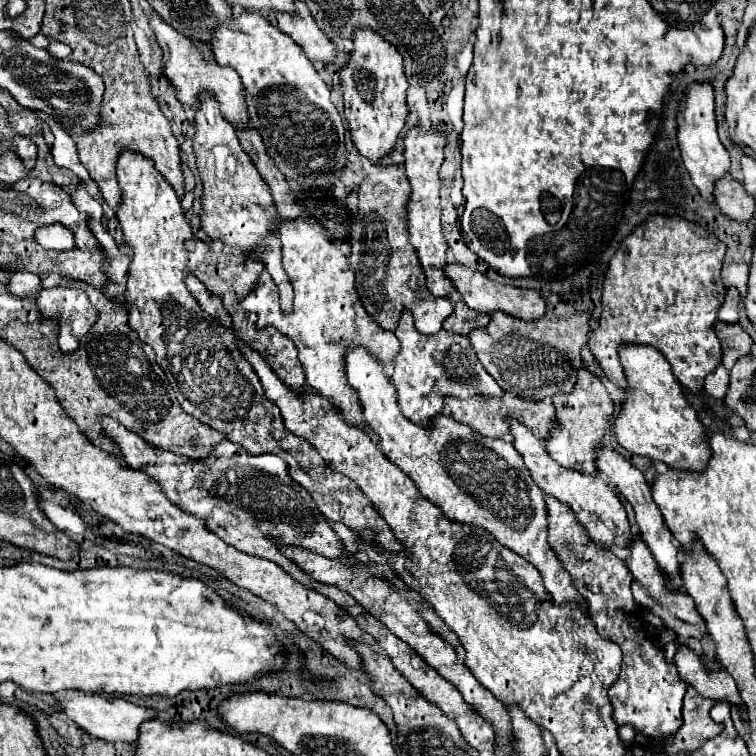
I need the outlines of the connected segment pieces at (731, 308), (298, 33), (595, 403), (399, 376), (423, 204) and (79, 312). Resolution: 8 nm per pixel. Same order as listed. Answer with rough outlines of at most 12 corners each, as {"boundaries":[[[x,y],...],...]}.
{"boundaries":[[[728,288],[718,320],[736,324],[740,292]],[[308,6],[276,14],[294,38],[316,66],[334,64],[336,48],[316,26]],[[586,368],[552,398],[558,428],[544,442],[562,466],[596,474],[596,446],[614,416]],[[408,310],[392,384],[424,428],[444,398],[504,396],[468,336],[424,336]],[[420,126],[404,136],[412,184],[410,244],[434,296],[454,286],[444,274],[440,166],[446,136]],[[58,286],[36,302],[60,324],[58,344],[76,350],[100,316],[86,292]]]}

